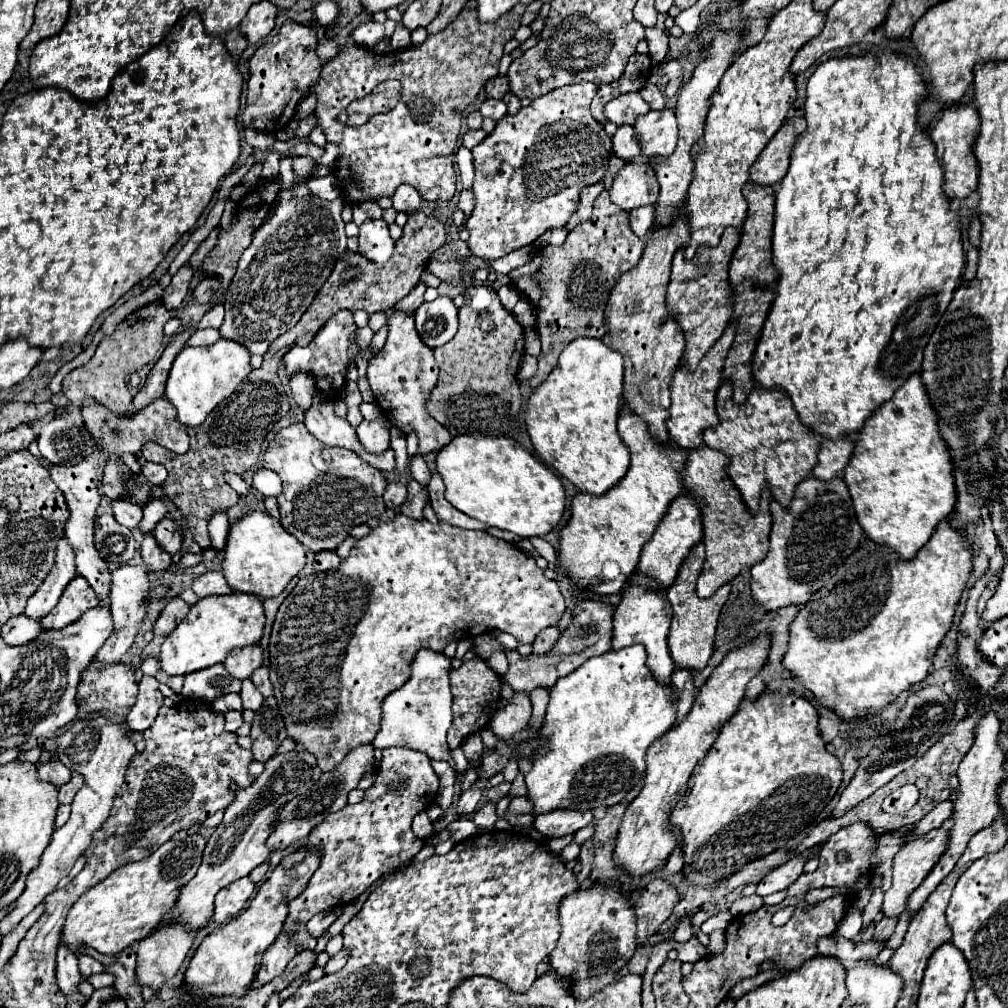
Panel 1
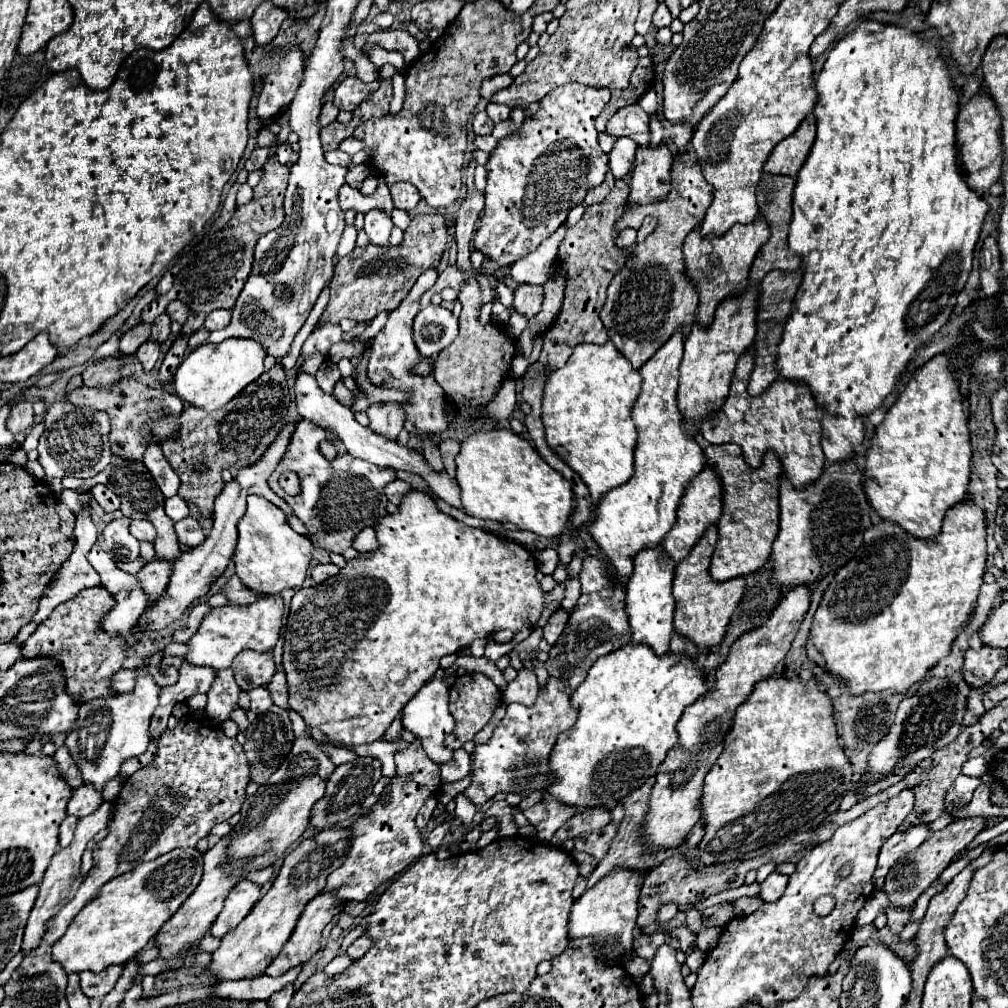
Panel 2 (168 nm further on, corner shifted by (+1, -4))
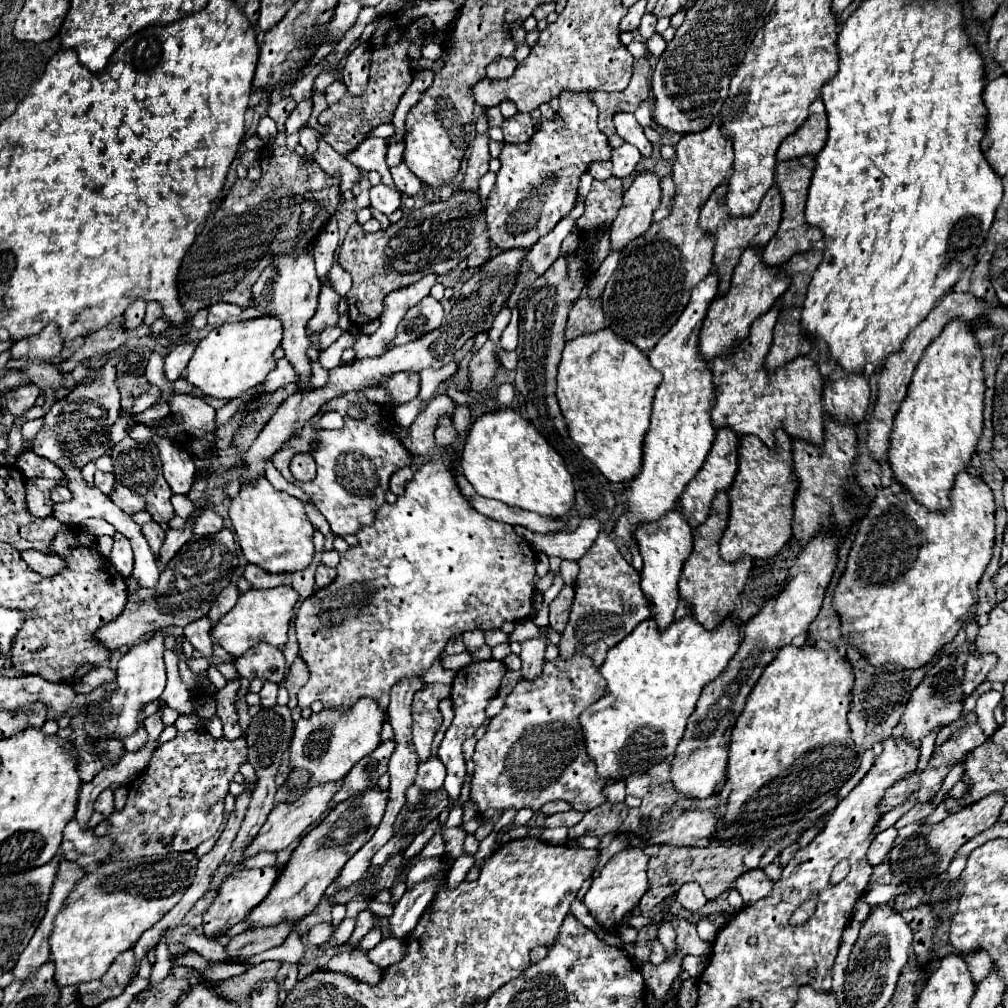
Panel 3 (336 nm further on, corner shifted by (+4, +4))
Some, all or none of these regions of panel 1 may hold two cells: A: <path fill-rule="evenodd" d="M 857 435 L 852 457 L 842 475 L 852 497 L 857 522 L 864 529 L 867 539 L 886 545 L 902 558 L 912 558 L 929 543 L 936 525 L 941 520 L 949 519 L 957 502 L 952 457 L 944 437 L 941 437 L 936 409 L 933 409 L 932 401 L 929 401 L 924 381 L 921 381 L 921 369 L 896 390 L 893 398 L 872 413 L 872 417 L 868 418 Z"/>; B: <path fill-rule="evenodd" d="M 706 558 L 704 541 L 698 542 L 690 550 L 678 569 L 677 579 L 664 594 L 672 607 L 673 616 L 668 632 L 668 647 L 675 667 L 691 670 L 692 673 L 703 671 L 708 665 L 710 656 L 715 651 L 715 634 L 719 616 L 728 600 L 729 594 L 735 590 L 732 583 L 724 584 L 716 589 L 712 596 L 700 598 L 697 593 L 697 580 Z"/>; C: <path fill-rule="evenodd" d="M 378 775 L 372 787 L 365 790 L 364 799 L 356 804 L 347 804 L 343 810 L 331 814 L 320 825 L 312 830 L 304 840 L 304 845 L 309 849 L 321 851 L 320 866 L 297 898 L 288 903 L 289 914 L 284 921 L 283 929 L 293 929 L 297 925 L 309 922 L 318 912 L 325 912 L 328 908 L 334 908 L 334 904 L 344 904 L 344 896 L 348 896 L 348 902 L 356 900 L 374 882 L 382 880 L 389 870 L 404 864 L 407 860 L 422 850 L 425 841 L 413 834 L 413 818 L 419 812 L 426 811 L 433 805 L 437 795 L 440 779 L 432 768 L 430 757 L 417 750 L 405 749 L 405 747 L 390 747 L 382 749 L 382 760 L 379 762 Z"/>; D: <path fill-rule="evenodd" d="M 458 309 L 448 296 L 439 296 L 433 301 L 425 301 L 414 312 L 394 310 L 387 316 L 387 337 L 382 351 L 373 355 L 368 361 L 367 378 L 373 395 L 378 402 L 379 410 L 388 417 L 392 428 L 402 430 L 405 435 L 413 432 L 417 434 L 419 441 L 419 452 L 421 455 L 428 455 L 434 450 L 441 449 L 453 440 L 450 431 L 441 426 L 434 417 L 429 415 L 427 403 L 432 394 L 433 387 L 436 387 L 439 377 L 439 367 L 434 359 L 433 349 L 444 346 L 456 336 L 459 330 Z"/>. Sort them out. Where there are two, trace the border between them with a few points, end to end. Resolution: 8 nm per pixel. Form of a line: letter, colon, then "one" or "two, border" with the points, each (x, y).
A: one
B: one
C: one
D: two, border (414, 313), (415, 330), (419, 338), (432, 349)

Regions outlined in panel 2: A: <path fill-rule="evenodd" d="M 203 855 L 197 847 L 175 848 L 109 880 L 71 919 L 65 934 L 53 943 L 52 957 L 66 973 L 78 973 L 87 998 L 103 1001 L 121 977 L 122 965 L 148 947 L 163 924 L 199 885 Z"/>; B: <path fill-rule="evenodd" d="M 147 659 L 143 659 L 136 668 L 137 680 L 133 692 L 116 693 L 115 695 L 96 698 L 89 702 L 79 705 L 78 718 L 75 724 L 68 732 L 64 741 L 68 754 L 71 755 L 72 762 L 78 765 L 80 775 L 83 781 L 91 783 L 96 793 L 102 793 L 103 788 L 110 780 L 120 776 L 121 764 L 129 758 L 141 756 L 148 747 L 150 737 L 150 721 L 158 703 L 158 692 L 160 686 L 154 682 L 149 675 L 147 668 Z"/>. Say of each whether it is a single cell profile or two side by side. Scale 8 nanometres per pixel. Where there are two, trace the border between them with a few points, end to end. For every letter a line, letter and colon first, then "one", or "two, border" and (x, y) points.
A: two, border (121, 965), (111, 964), (100, 971), (85, 969), (78, 973)
B: one

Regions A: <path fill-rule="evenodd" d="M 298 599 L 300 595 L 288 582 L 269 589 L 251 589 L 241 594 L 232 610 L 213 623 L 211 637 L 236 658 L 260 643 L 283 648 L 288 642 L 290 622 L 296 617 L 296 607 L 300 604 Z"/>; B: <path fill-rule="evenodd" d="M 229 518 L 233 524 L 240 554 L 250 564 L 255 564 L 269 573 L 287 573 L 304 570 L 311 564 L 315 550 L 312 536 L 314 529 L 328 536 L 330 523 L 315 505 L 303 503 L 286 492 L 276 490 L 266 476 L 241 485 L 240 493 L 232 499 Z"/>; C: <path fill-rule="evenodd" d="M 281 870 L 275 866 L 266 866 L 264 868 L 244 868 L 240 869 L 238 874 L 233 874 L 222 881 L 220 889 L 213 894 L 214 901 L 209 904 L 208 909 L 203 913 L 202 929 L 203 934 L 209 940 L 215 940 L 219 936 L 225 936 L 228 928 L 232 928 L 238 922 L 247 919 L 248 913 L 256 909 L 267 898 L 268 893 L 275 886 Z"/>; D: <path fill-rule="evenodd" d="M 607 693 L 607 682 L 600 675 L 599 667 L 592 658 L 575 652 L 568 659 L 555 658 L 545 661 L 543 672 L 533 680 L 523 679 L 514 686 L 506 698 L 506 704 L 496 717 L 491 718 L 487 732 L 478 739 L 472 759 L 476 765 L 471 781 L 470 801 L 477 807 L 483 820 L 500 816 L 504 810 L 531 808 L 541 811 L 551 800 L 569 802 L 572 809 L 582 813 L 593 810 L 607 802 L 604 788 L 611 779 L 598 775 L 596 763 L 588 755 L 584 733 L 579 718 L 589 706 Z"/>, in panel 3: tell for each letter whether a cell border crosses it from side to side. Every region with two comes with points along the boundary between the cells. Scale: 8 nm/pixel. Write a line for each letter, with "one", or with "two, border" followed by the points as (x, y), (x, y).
A: one
B: two, border (304, 503), (305, 513), (315, 528)
C: one
D: one

